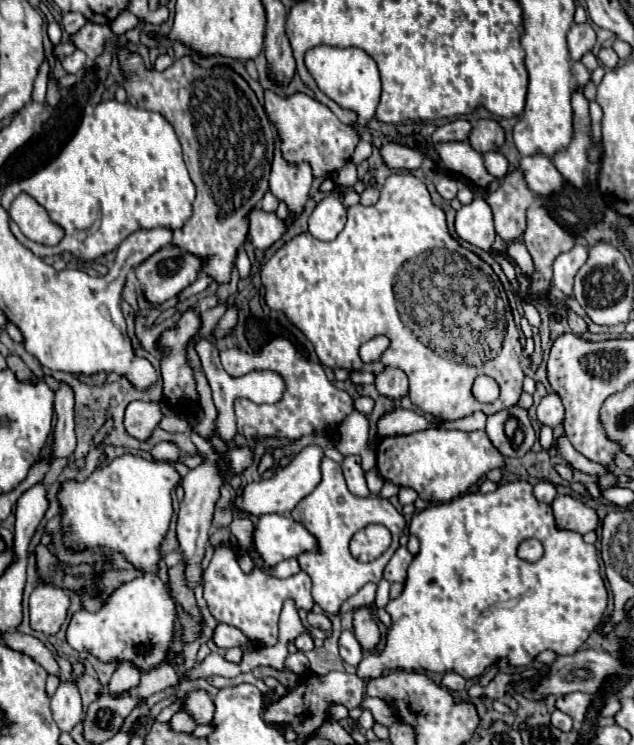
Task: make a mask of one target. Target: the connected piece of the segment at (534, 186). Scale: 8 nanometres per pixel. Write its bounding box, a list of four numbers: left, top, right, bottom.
[518,155,564,195]

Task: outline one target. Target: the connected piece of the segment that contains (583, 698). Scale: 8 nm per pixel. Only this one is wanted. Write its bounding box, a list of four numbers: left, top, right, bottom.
[556,693,592,725]

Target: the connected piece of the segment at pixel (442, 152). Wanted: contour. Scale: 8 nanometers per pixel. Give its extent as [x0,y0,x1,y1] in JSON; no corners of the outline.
[436,141,496,189]

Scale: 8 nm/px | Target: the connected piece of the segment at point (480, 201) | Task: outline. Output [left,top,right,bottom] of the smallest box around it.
[456,197,496,251]

